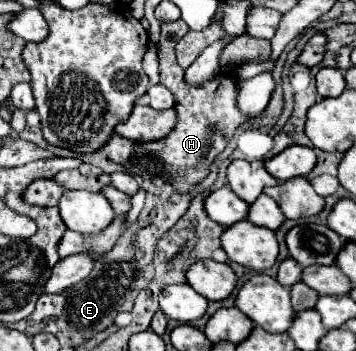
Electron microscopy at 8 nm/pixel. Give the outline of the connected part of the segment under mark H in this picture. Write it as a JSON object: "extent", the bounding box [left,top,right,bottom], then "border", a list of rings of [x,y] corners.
{"extent":[102,20,252,194],"border":[[[184,20],[162,24],[162,36],[158,42],[160,44],[160,54],[158,54],[160,82],[174,94],[176,108],[182,108],[182,110],[176,110],[178,122],[176,122],[174,130],[164,140],[146,142],[146,144],[134,144],[130,140],[124,140],[114,134],[108,140],[106,148],[102,148],[112,162],[122,164],[130,172],[140,174],[142,178],[148,178],[148,180],[162,178],[180,194],[190,192],[196,184],[200,184],[208,176],[216,156],[228,146],[236,128],[242,126],[244,122],[252,120],[252,116],[238,110],[238,104],[236,104],[238,82],[236,82],[232,70],[222,70],[204,84],[196,84],[196,86],[186,84],[184,70],[178,66],[176,56],[174,56],[174,46],[176,46],[178,38],[184,36],[186,32],[188,32],[188,24]]]}

